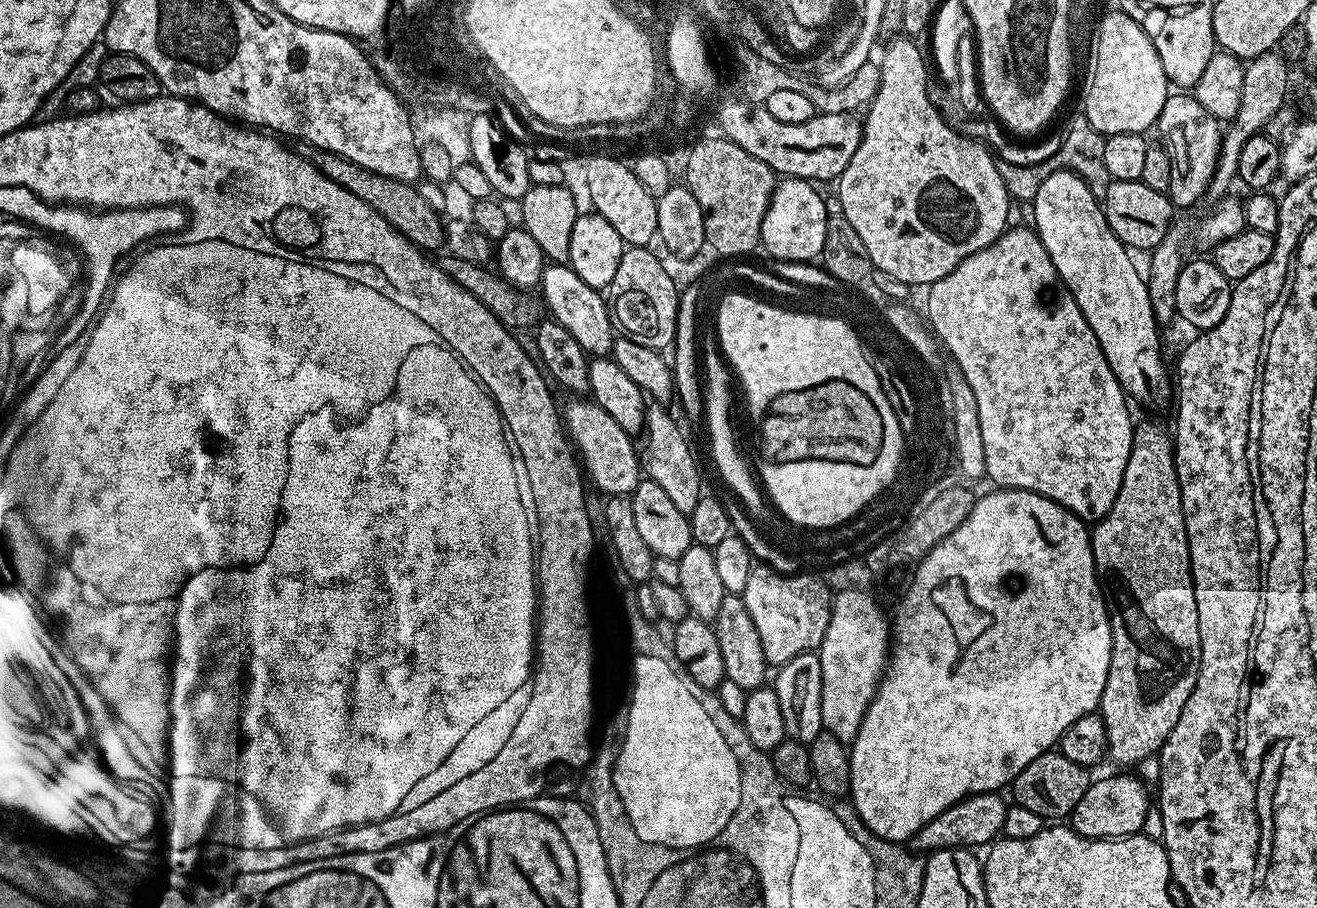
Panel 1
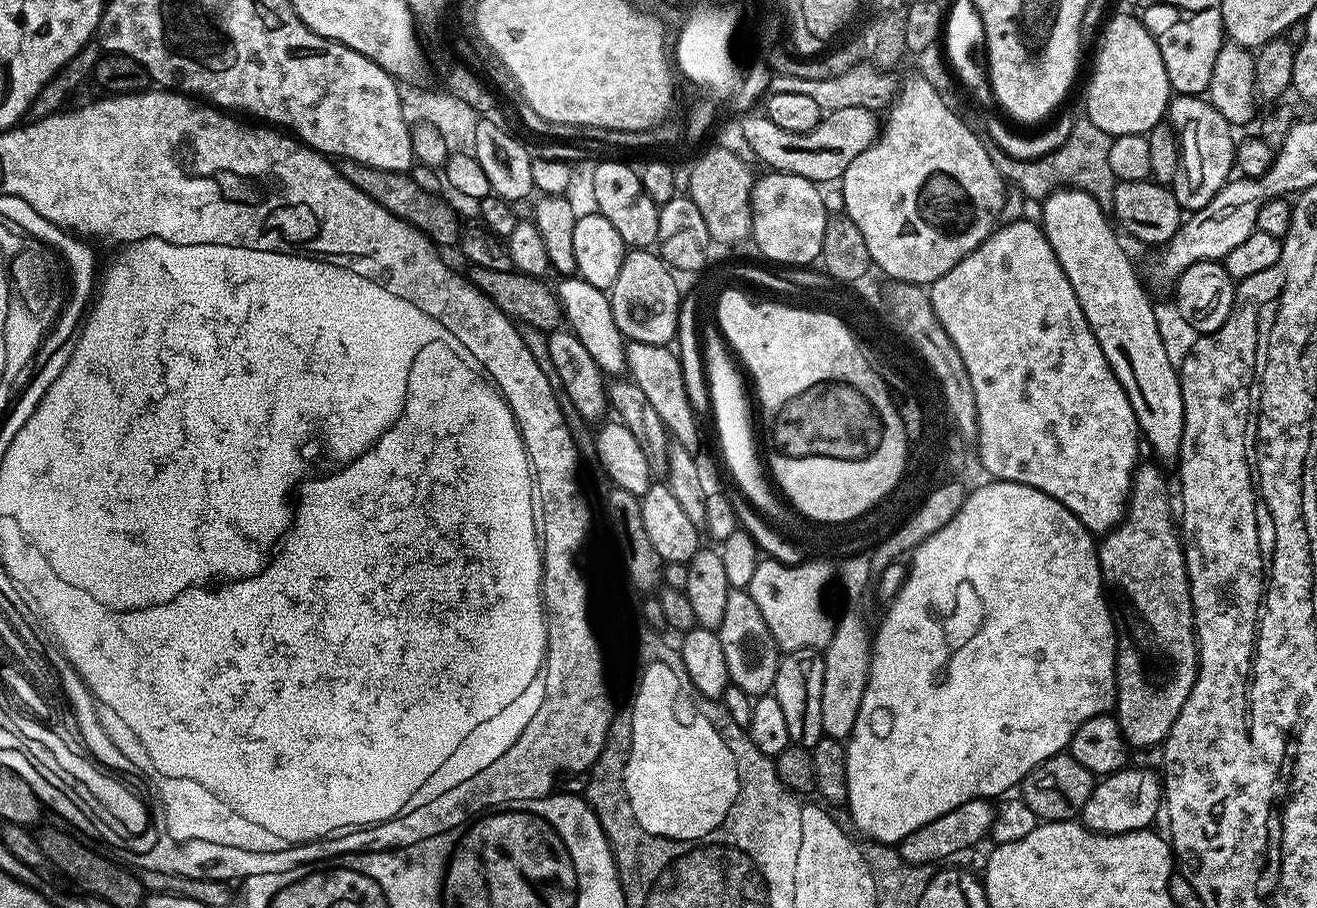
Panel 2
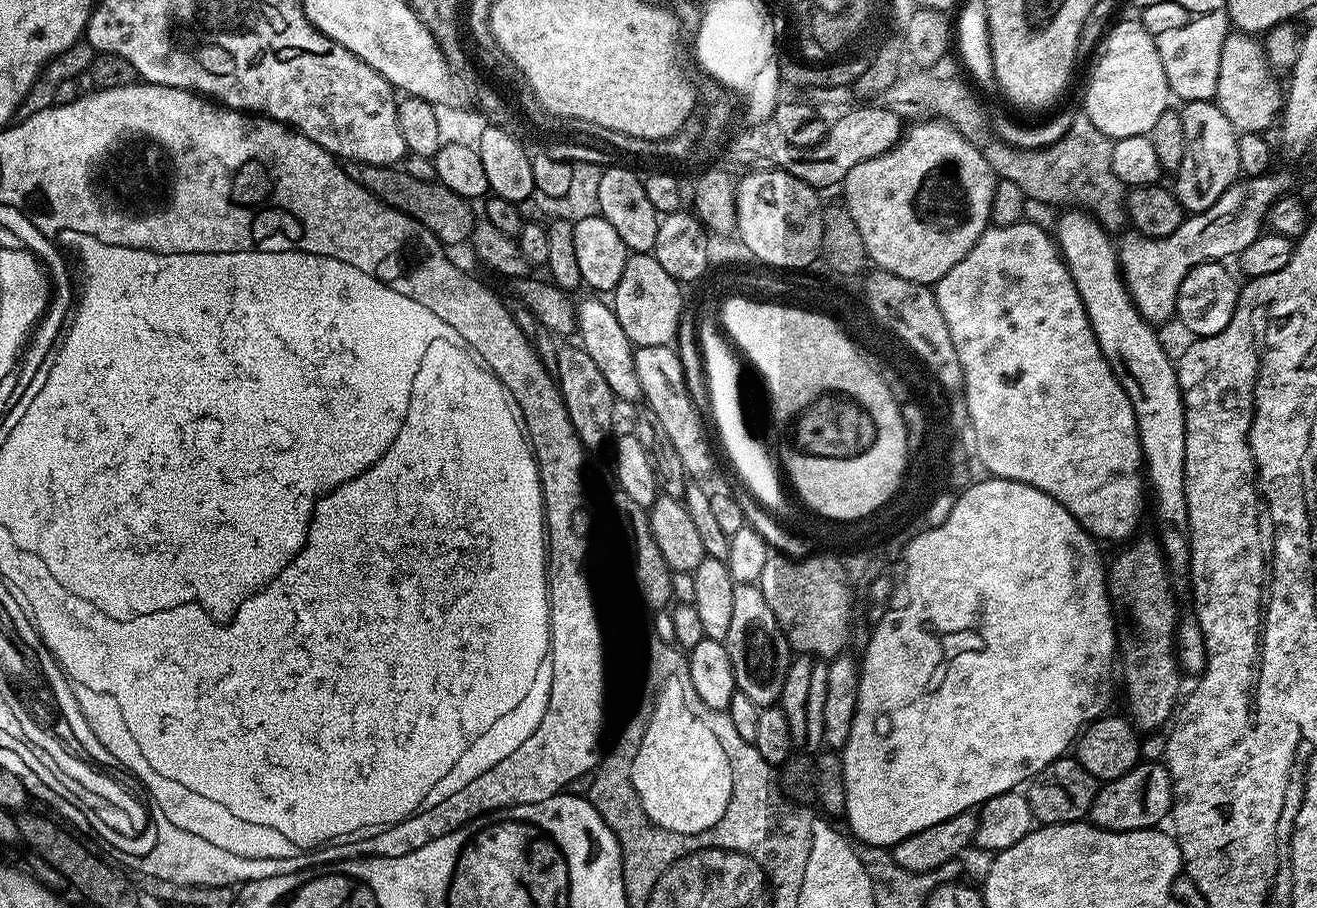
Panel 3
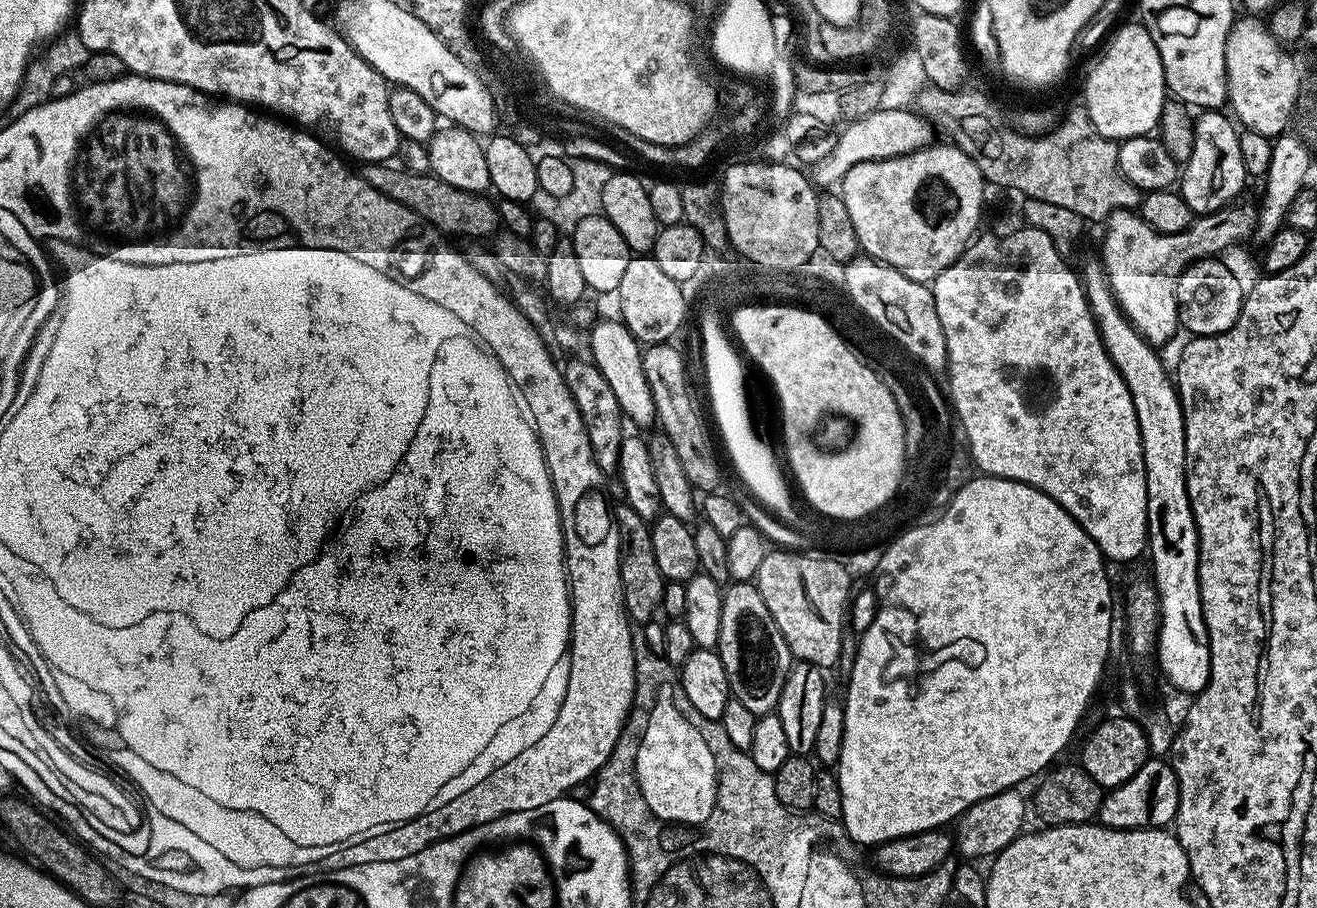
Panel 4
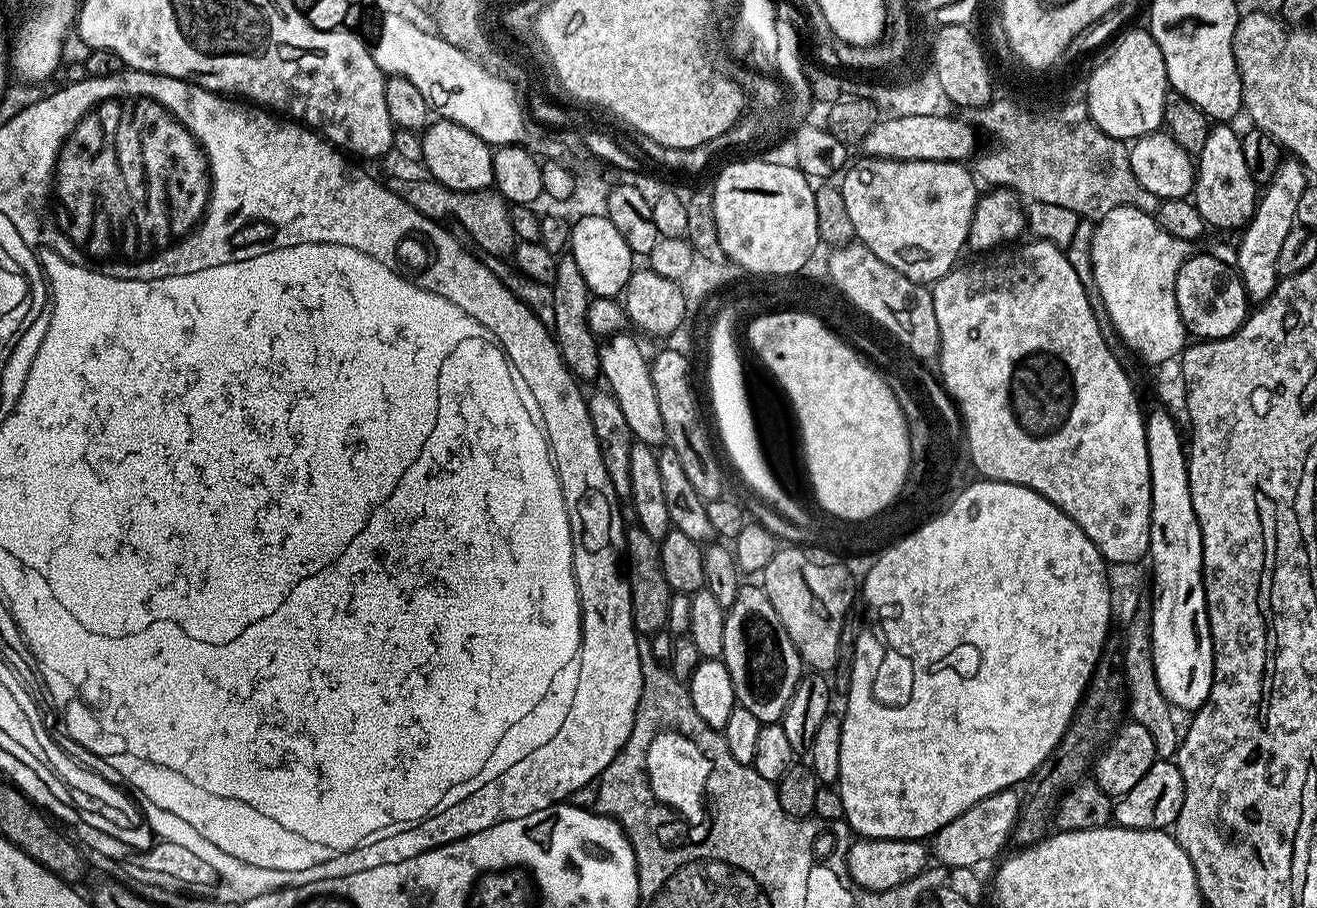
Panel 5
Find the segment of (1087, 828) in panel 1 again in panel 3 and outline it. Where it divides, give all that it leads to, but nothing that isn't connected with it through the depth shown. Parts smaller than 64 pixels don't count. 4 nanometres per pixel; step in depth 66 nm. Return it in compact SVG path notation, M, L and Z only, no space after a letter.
M1137 763L1117 780L1107 781L1097 791L1090 813L1091 823L1107 832L1133 832L1139 828L1155 829L1160 819L1169 815L1174 803L1172 778L1163 763Z

